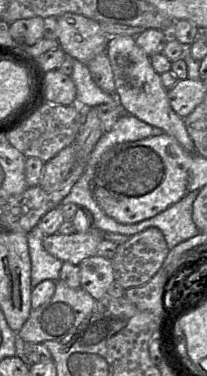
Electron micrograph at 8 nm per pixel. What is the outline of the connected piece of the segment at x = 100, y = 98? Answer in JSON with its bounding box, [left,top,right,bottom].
[71,58,118,108]

